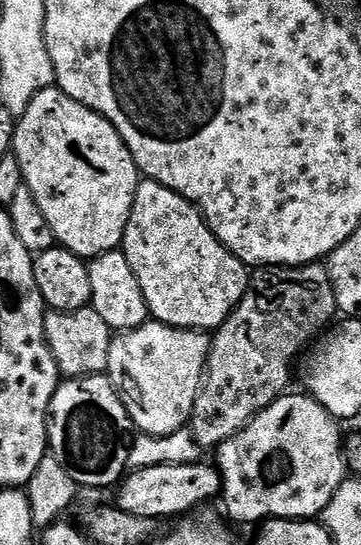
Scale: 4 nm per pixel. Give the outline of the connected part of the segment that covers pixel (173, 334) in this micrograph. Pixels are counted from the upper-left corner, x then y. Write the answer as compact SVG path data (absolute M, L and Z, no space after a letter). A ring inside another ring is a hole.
M154 318L112 339L106 375L118 390L132 425L142 435L168 436L188 427L191 415L195 412L195 399L203 391L212 347L213 340L208 333L194 332L191 328L174 328Z

